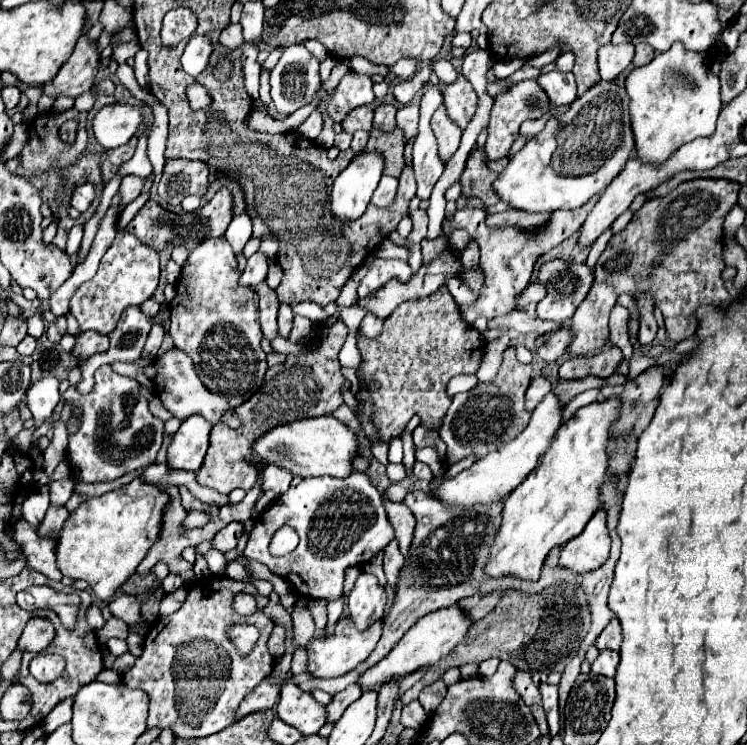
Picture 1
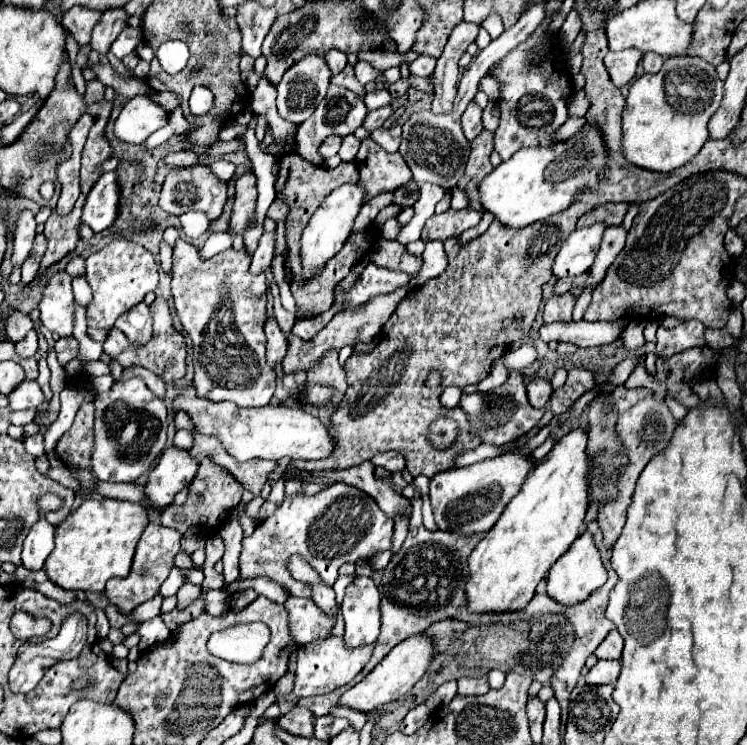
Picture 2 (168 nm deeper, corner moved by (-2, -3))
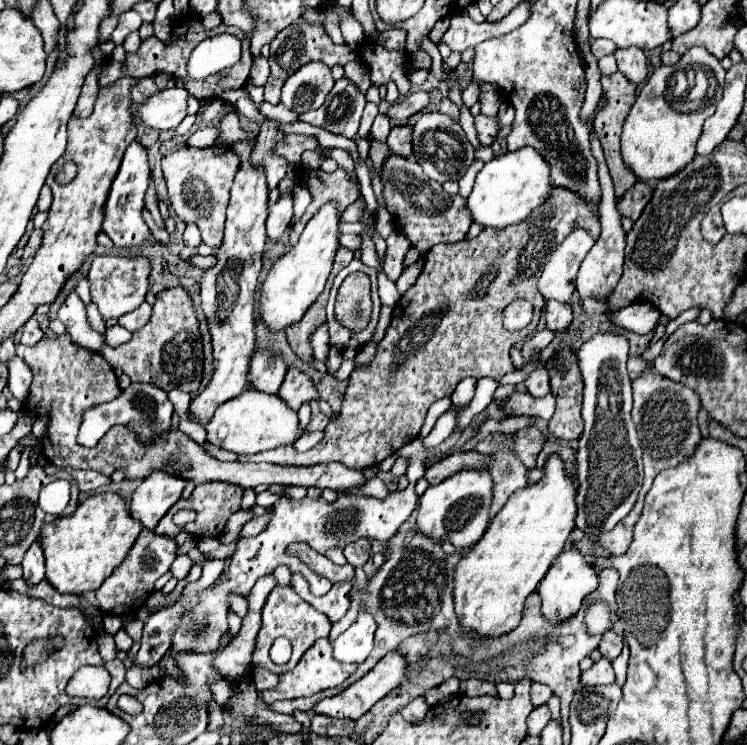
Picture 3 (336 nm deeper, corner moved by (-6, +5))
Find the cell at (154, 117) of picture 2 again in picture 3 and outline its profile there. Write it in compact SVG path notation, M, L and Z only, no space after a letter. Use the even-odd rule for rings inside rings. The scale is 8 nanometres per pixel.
M174 86L152 96L146 104L140 106L138 114L146 126L156 130L170 130L176 128L186 118L188 114L186 100L188 92L184 88Z

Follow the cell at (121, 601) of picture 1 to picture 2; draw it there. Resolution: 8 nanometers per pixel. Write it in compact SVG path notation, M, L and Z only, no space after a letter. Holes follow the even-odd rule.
M154 616L152 620L140 622L140 626L138 626L136 632L138 632L138 636L140 636L138 648L140 648L142 652L148 650L152 644L156 644L156 642L160 642L160 640L166 640L166 636L170 634L170 630L168 630L168 626L164 624L162 616Z

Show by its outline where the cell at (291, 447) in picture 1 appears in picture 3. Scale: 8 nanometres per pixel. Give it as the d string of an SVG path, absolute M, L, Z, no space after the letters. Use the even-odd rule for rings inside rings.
M258 390L242 392L240 396L216 408L210 424L206 426L206 432L206 440L210 444L236 454L256 454L272 450L282 444L294 444L302 436L296 412L290 410L278 396L268 396Z

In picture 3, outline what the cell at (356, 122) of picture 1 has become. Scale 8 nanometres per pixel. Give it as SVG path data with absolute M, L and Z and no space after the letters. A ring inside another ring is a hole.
M422 90L410 92L404 100L396 102L396 104L390 108L388 116L394 118L394 120L406 120L406 118L410 118L410 116L422 112L428 104L430 104L430 94L428 94L428 92L422 92Z

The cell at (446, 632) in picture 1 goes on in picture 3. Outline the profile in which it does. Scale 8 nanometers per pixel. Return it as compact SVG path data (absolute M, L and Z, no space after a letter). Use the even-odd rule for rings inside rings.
M390 652L386 654L366 676L362 676L358 682L354 682L352 686L348 686L344 692L332 696L332 698L324 698L320 700L312 712L314 714L324 714L330 718L350 718L350 720L358 720L360 716L366 714L366 710L370 710L380 698L384 698L388 692L392 692L404 678L406 674L406 660L398 654L398 652Z

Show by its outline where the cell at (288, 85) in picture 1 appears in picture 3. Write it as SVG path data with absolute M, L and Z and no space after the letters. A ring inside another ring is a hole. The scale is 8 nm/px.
M324 62L304 64L282 86L282 104L298 114L316 110L334 86L330 68Z

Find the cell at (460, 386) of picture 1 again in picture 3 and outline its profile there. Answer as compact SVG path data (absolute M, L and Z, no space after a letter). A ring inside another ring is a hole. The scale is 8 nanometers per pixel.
M442 398L442 400L436 400L432 406L430 406L430 410L428 410L428 414L426 414L426 420L424 420L424 424L422 424L422 430L420 430L420 434L418 434L418 438L426 438L428 434L430 434L430 430L432 430L432 426L436 424L436 420L448 410L452 406L452 402L450 402L450 398Z

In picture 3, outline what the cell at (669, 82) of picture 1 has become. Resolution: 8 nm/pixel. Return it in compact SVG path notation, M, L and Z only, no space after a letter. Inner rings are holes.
M698 46L688 50L676 66L656 66L652 76L646 80L644 88L640 90L640 94L630 110L630 116L624 122L624 132L622 132L622 162L626 164L626 168L632 170L632 174L640 182L664 180L668 176L674 176L676 172L680 172L680 168L686 168L686 164L690 164L690 160L694 160L696 142L702 132L702 124L706 122L708 116L714 114L716 104L720 102L724 74L726 74L726 70L720 66L720 60L716 56L712 56L706 48L698 48ZM694 68L702 68L706 74L710 74L710 90L706 92L706 96L702 100L690 100L690 88L694 86Z

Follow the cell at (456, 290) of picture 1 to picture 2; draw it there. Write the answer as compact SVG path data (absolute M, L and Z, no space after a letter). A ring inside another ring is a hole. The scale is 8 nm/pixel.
M430 240L426 242L426 250L422 254L424 258L424 264L422 264L422 270L418 276L412 276L410 284L424 284L426 280L434 278L434 274L442 274L444 268L448 266L448 258L444 254L444 248L442 248L442 242L440 240Z

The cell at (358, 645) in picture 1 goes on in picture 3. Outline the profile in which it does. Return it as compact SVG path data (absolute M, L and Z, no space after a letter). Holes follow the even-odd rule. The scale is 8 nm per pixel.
M318 640L318 642L302 656L302 660L296 664L294 670L290 670L290 672L278 676L278 686L276 686L276 688L262 692L262 698L267 705L271 705L278 700L292 700L292 698L312 696L312 694L316 694L316 692L320 692L320 690L340 686L354 670L356 670L356 664L340 664L340 662L336 662L336 660L332 658L332 644L330 644L330 640Z

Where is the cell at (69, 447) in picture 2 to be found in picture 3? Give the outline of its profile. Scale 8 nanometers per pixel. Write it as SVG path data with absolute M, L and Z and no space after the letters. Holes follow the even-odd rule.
M68 334L56 338L44 338L36 346L16 344L16 354L32 368L34 380L28 394L28 402L22 404L32 416L48 416L48 430L42 436L42 454L48 462L64 468L82 468L82 470L98 470L104 476L112 476L116 470L124 470L128 480L144 480L152 472L162 470L172 476L180 476L184 480L192 480L194 484L204 482L228 482L240 488L256 488L258 484L286 484L286 486L316 486L320 490L330 488L336 492L344 492L358 484L364 484L364 474L360 470L350 470L344 464L318 464L318 466L278 466L278 464L242 464L242 462L220 462L212 458L202 446L198 446L192 438L188 438L180 430L168 430L152 440L142 442L136 432L128 426L110 428L94 448L84 448L76 442L76 434L82 422L82 416L88 408L110 402L120 396L118 378L112 366L96 352L80 348L72 344Z

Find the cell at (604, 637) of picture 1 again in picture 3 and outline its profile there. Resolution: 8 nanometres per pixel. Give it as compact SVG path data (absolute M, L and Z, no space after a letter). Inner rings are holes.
M608 630L608 632L602 636L602 642L600 642L598 650L600 650L602 656L608 658L608 660L618 658L620 652L622 652L622 636L616 634L614 630Z

